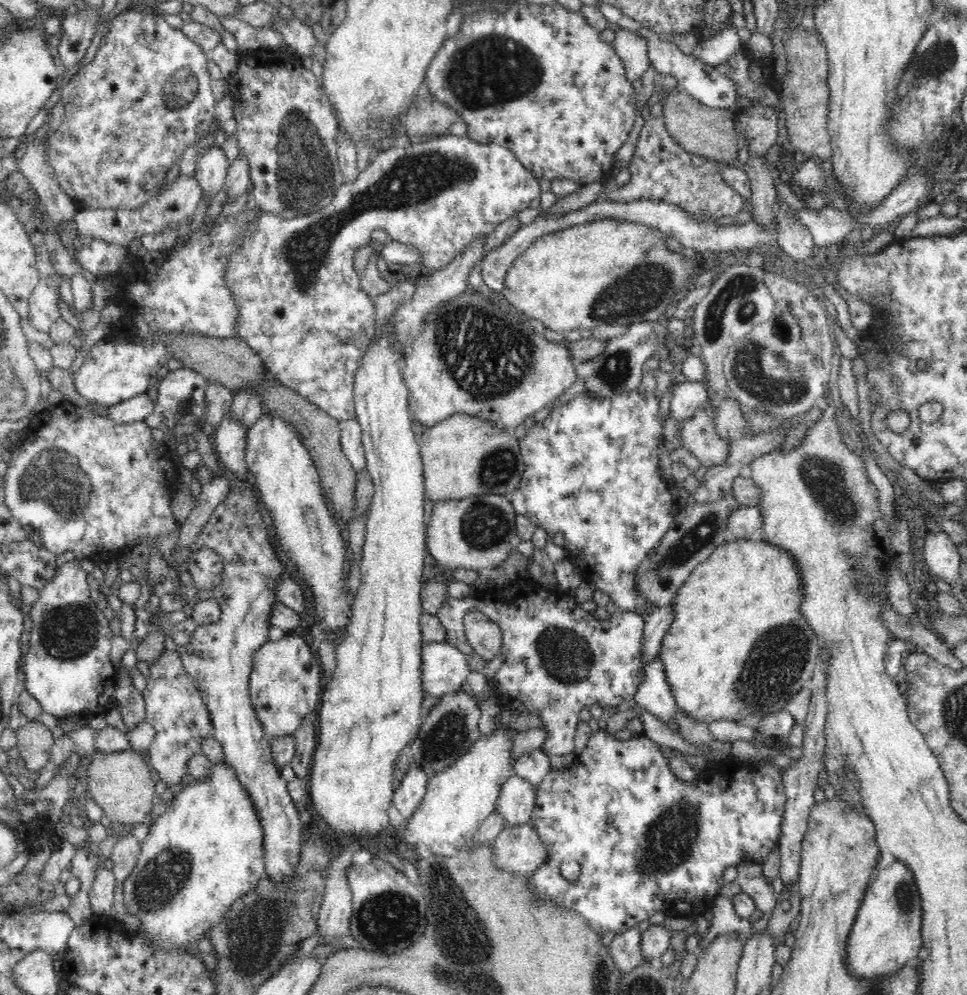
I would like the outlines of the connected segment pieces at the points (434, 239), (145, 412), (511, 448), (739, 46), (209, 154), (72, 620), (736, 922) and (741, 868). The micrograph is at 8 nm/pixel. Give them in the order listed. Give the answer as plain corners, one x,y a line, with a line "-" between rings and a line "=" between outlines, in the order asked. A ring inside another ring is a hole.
450,132
441,133
437,137
429,139
421,139
419,141
406,141
405,143
397,144
389,150
378,154
370,165
358,173
358,176
351,182
344,182
337,190
332,202
322,208
318,212
306,214
306,216
298,216
298,218
280,218
271,212
265,212
263,209
256,211
256,220
248,222
246,226
246,240
230,254
230,264
226,266
227,286
234,293
240,312
238,312
238,320
236,320
236,331
238,338
244,339
254,351
258,352
262,359
263,365
271,376
276,377
280,384
296,391
302,398
316,404
322,411
328,413
336,420
350,420
355,418
355,402
353,395
353,384
356,371
358,370
363,352
367,349
371,339
374,337
375,310
373,299
366,295
361,287
361,280
354,269
354,252
356,248
371,244
370,234
373,230
382,228
386,234
391,236
392,240
401,242
402,244
412,245
418,248
420,253
420,263
422,269
427,271
436,271
443,269
457,254
460,254
467,246
470,246
475,240
486,238
494,227
507,218
516,215
520,210
524,210
530,206
530,201
540,197
542,190
534,173
530,169
524,168
524,165
518,158
508,149
496,144
480,144
477,141
471,140
464,135
453,136
-
344,334
348,337
341,340
=
143,392
134,396
129,401
120,402
110,405
106,410
100,410
101,416
110,417
116,423
133,423
145,420
150,414
159,410
156,401
150,398
147,392
=
458,413
431,426
416,441
420,445
420,455
424,461
425,498
430,499
434,504
442,500
462,500
480,494
509,495
521,482
524,459
520,452
520,438
510,430
492,425
488,420
=
727,24
726,28
715,37
698,43
692,55
704,61
705,64
718,67
730,57
742,52
743,49
744,44
737,35
737,30
732,24
=
212,147
205,151
196,161
194,174
202,187
202,194
214,197
225,183
228,169
228,158
222,147
=
83,560
70,561
58,568
55,577
42,590
39,598
31,605
32,629
29,650
23,656
23,673
26,677
25,690
28,690
40,703
44,712
56,716
61,721
74,714
96,712
104,714
116,707
115,680
117,667
110,658
112,650
112,626
105,610
99,610
90,599
88,574
90,565
=
718,894
709,908
713,911
713,919
710,921
707,935
699,942
700,950
706,950
707,946
720,935
728,933
743,933
748,937
752,935
752,923
736,913
734,903
730,899
=
746,858
737,866
736,882
749,897
754,899
756,909
762,914
772,911
776,904
776,893
770,882
763,875
760,862

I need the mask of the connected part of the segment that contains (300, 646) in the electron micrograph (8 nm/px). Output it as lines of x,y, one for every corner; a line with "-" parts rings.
286,634
281,640
268,641
254,653
250,697
254,711
270,740
294,734
304,718
318,710
324,687
320,680
322,664
316,658
314,646
308,645
302,636

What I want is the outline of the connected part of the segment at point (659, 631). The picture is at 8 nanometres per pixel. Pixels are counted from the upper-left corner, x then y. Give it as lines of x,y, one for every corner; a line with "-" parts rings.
672,604
656,607
652,610
652,614
645,620
644,635
642,635
642,659
644,666
642,671
653,658
659,654
662,646
662,638
671,630
673,621
675,620
675,612

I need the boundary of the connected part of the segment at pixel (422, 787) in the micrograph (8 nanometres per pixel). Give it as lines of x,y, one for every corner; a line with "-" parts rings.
410,765
406,776
401,780
398,789
393,795
393,804
399,810
400,814
407,821
426,794
428,786
428,775
420,766

